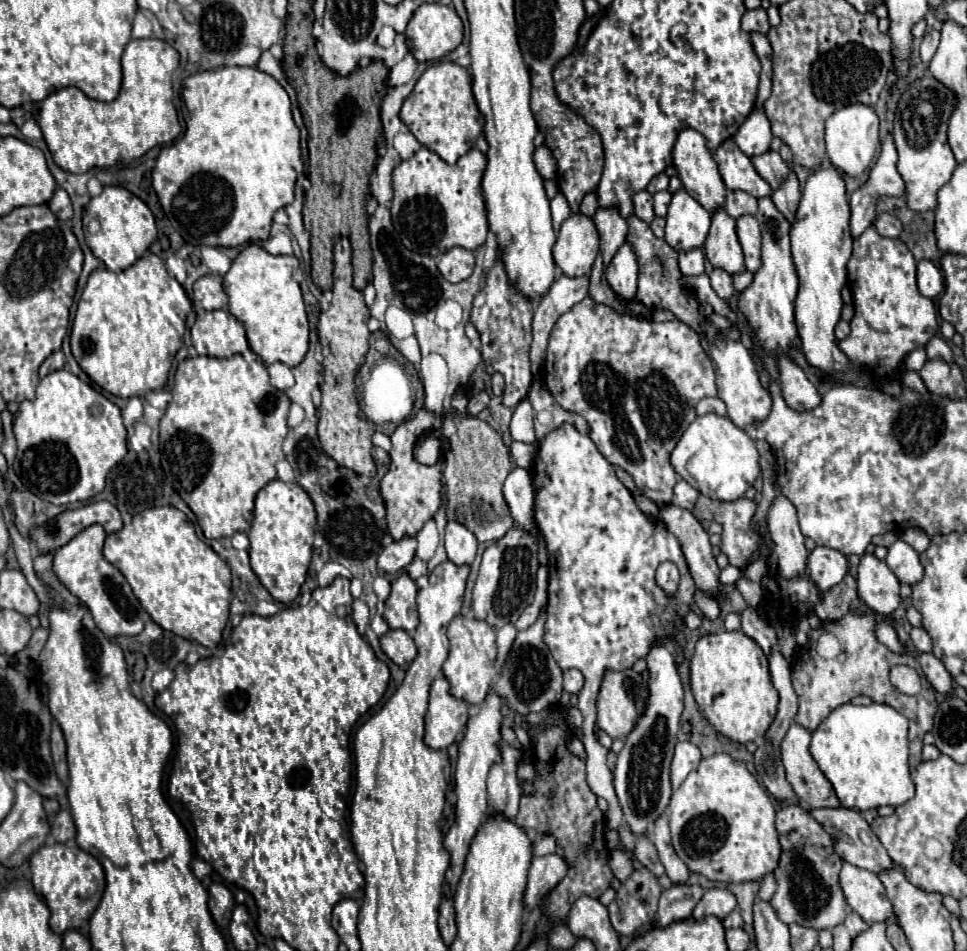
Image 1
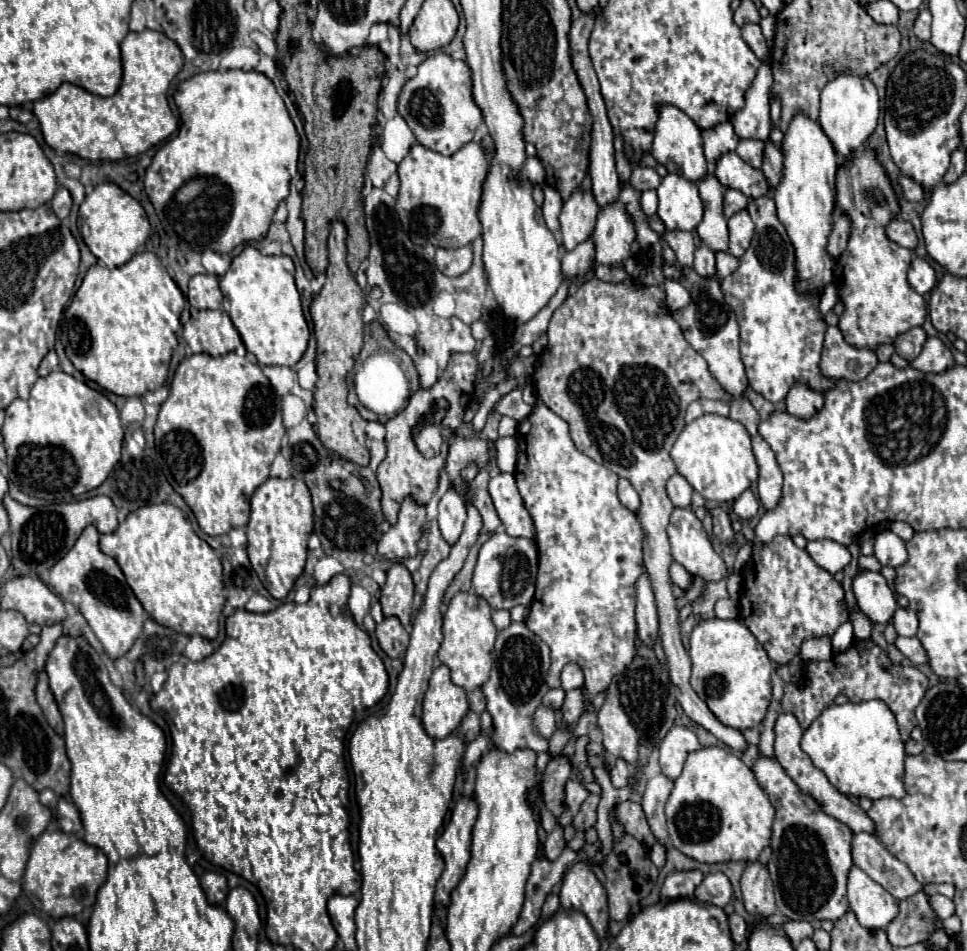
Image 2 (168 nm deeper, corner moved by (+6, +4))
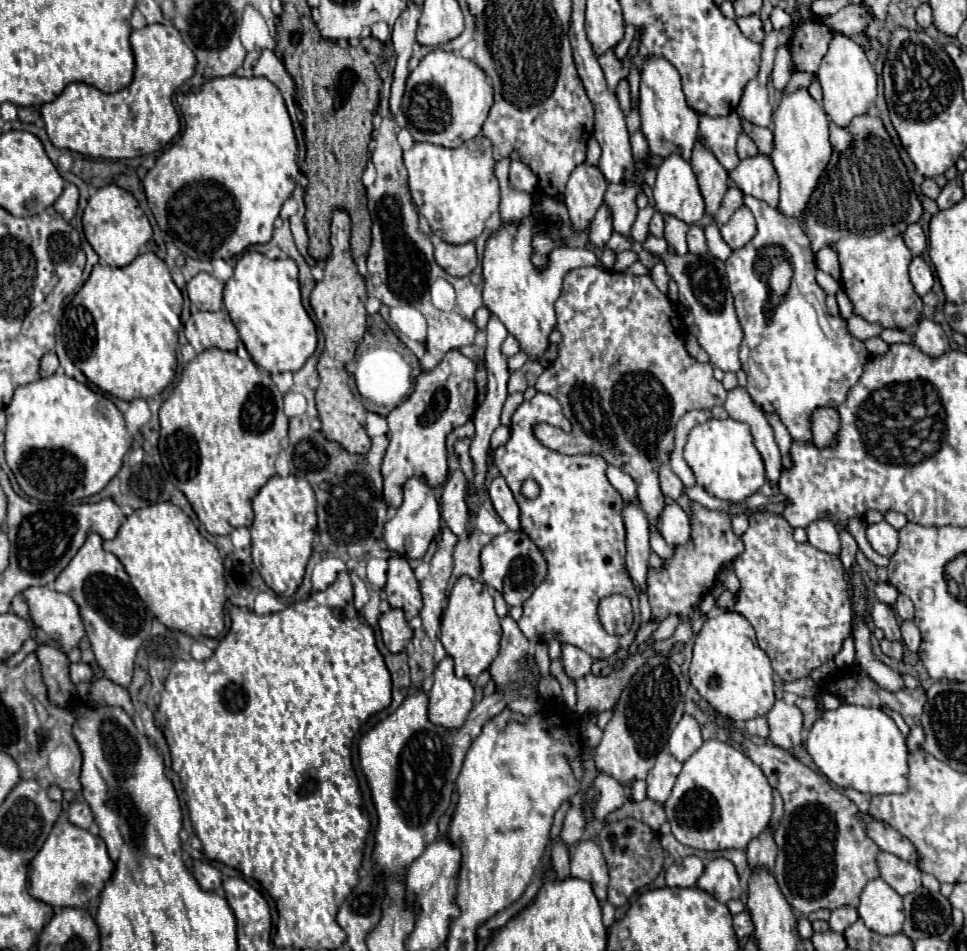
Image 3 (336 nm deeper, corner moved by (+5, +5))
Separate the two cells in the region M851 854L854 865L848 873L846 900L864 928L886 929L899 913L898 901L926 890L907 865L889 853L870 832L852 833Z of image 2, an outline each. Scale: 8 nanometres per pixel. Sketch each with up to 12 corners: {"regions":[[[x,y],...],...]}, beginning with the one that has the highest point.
{"regions":[[[870,832],[852,833],[854,866],[896,901],[926,890]],[[854,865],[846,900],[868,929],[886,929],[896,898]]]}

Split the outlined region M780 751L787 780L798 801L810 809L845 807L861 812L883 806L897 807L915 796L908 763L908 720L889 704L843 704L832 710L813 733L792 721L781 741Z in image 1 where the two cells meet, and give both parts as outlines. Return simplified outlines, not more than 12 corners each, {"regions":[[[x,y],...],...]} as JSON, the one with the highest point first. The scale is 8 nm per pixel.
{"regions":[[[838,706],[809,752],[841,807],[915,796],[908,720]],[[789,725],[780,746],[786,778],[810,809],[841,808],[809,752],[812,732]]]}

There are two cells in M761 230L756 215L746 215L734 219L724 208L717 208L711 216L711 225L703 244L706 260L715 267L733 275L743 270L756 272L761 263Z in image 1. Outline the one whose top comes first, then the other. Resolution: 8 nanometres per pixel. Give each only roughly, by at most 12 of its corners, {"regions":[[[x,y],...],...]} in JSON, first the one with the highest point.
{"regions":[[[717,208],[703,244],[729,275],[746,270],[736,219]],[[756,215],[736,218],[744,266],[761,263],[761,230]]]}

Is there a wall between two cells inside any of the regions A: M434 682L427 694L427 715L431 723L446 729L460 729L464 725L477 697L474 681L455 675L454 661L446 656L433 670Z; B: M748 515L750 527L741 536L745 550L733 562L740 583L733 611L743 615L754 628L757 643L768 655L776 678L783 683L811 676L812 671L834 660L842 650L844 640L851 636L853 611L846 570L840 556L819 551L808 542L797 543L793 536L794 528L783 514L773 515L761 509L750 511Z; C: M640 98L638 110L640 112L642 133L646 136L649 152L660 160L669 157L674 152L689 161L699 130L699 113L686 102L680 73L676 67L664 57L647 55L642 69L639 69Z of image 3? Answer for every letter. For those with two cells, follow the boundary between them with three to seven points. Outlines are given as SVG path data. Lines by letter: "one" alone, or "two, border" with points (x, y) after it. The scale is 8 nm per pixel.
A: one
B: one
C: one

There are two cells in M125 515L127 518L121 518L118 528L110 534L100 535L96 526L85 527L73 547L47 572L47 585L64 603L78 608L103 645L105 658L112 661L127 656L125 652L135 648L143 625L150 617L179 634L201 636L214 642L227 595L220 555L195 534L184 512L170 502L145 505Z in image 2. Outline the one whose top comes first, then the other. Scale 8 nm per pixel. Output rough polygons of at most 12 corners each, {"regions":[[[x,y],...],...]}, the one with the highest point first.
{"regions":[[[170,502],[100,535],[155,622],[214,642],[220,555]],[[96,526],[47,572],[114,661],[150,616]]]}

